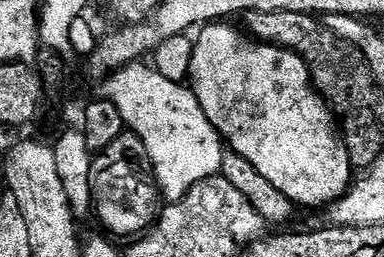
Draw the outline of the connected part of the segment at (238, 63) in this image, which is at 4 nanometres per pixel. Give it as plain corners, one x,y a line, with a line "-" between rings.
210,23
196,34
193,42
193,58
191,59
189,81
191,82
193,94
196,95
203,107
203,115
207,115
207,119
217,128
217,134
221,136
222,142
232,152
238,153
243,159
247,159
247,163
251,163
251,167
255,167
255,171
259,171
259,175
264,175
274,187
279,187
279,191
283,191
283,195
287,195
287,199
291,199
294,206
322,205
322,207
328,207
332,205
334,201
339,200
349,190
349,186
355,177
355,172
353,173
352,169
354,166
351,164
349,149
339,132
339,125
334,118
332,109
325,104
321,94
313,87
309,68
305,66
303,59
291,52
290,49
280,49
277,45
266,45
265,42
258,41
244,32
241,34
239,30
232,29
229,25
232,24

